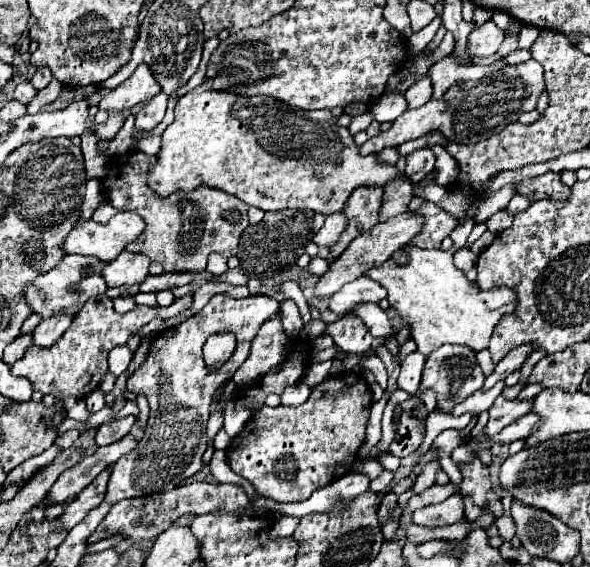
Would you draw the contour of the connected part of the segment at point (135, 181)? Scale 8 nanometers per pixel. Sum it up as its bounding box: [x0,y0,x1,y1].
[102,151,248,273]

